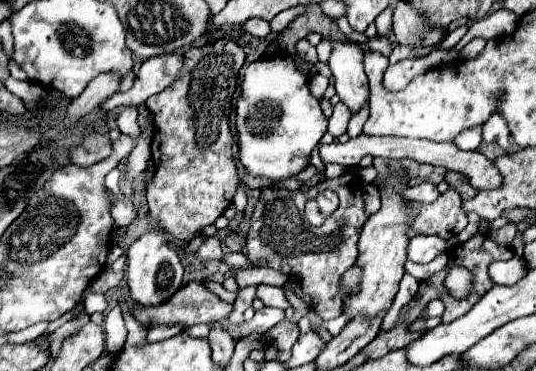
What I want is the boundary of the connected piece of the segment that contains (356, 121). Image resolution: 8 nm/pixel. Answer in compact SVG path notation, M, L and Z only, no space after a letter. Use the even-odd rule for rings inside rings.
M369 102L356 114L353 114L347 128L347 134L354 138L362 134L363 125L369 117Z

